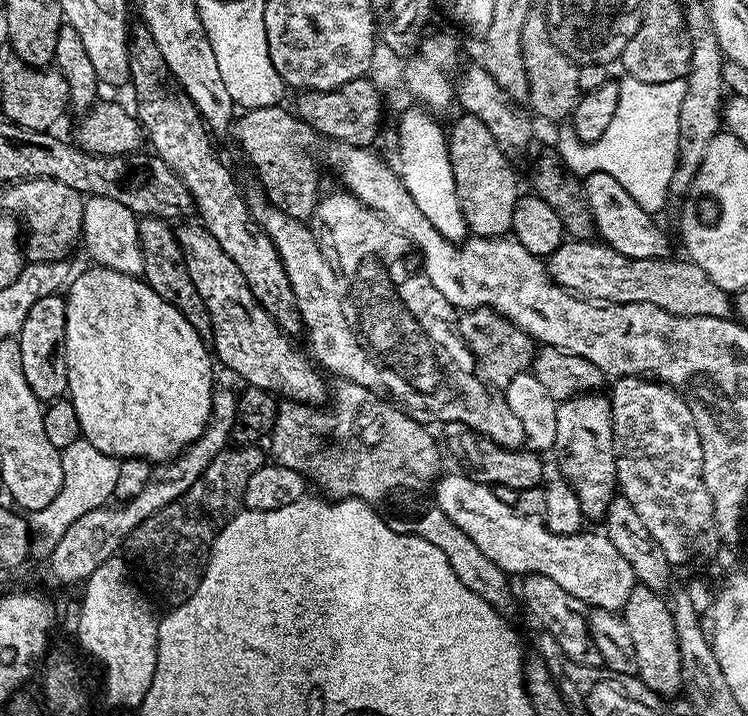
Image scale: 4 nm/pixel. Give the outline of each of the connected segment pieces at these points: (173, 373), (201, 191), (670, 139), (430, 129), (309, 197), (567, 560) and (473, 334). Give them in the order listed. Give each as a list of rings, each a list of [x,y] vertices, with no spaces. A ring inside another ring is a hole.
[[[88,266],[88,269],[80,277],[73,279],[66,288],[66,366],[68,367],[68,390],[74,410],[78,410],[78,422],[83,439],[89,440],[95,448],[102,450],[102,454],[115,456],[120,460],[147,460],[149,462],[167,462],[173,460],[176,455],[189,448],[194,441],[203,436],[208,427],[208,419],[212,413],[212,364],[214,356],[209,345],[182,318],[166,298],[154,294],[152,287],[138,276],[127,276],[118,270],[110,270],[99,266]]]
[[[142,22],[131,25],[128,38],[128,61],[130,62],[130,88],[136,91],[136,100],[140,105],[134,108],[140,121],[143,135],[152,143],[151,151],[190,190],[195,211],[200,211],[199,219],[206,230],[214,234],[218,246],[234,258],[242,278],[250,286],[254,298],[276,319],[277,324],[289,334],[301,331],[300,312],[296,308],[296,299],[290,278],[280,261],[274,242],[265,232],[260,231],[260,223],[252,217],[249,201],[244,201],[232,172],[220,161],[216,148],[212,145],[210,129],[198,114],[191,98],[179,91],[167,92],[160,80],[168,80],[170,73],[158,50],[154,34]],[[209,136],[209,137],[208,137]]]
[[[625,75],[619,81],[620,93],[618,94],[618,110],[614,110],[614,118],[610,127],[598,142],[584,144],[577,136],[565,134],[560,141],[554,145],[564,165],[572,171],[575,176],[583,177],[589,172],[601,172],[610,174],[614,182],[622,185],[622,190],[642,206],[642,210],[656,214],[664,204],[664,199],[670,196],[668,187],[674,174],[676,165],[676,151],[678,150],[678,114],[682,106],[682,98],[688,93],[687,79],[675,80],[674,82],[638,82],[638,78]]]
[[[420,106],[412,107],[416,108],[408,108],[401,114],[400,125],[396,128],[396,148],[400,151],[400,181],[406,186],[410,198],[414,198],[418,210],[426,214],[430,226],[438,230],[438,234],[453,242],[463,241],[469,235],[469,230],[456,193],[445,129],[440,129],[436,121],[439,119],[431,111]]]
[[[284,106],[249,108],[235,121],[236,140],[256,167],[256,176],[264,187],[269,201],[294,219],[304,222],[316,211],[316,168],[304,151],[312,144],[314,133],[309,124],[303,124]]]
[[[444,474],[435,481],[436,505],[444,511],[450,522],[454,522],[454,526],[458,526],[458,530],[462,530],[462,534],[466,534],[474,542],[474,546],[478,546],[478,550],[482,550],[482,554],[486,554],[486,558],[490,558],[490,562],[494,562],[503,572],[509,574],[520,572],[519,574],[554,578],[554,582],[558,582],[562,590],[570,590],[574,598],[592,608],[605,608],[611,612],[620,612],[623,609],[626,598],[630,598],[630,590],[636,588],[638,581],[630,562],[626,562],[626,558],[622,558],[622,554],[614,550],[614,542],[610,542],[607,535],[595,536],[589,530],[575,532],[572,536],[554,534],[539,519],[524,516],[513,505],[502,502],[499,491],[493,490],[487,484],[479,484],[467,474],[459,475]]]
[[[474,308],[463,313],[458,320],[458,331],[464,339],[465,346],[472,351],[478,371],[493,389],[503,390],[508,387],[510,378],[519,372],[531,369],[532,358],[538,348],[531,336],[528,336],[518,325],[512,324],[505,316],[493,312],[490,308]]]

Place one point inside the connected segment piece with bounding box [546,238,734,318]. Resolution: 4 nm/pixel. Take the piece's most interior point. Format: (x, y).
(592, 270)

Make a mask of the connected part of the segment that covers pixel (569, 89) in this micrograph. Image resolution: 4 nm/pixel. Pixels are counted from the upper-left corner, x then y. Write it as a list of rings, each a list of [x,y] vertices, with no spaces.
[[[543,11],[529,12],[522,25],[522,62],[528,79],[527,107],[533,113],[536,111],[544,120],[567,121],[582,95],[578,86],[578,66],[569,56],[562,54],[558,46],[554,46],[554,38],[550,38]]]

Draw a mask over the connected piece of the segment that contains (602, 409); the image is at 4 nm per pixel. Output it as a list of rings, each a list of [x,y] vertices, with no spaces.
[[[604,394],[573,396],[570,400],[559,401],[556,406],[556,413],[558,414],[558,434],[556,435],[554,455],[556,455],[557,462],[560,463],[559,475],[572,487],[574,494],[578,494],[585,521],[603,521],[613,496],[617,495],[618,492],[616,443],[612,429],[612,401]]]

